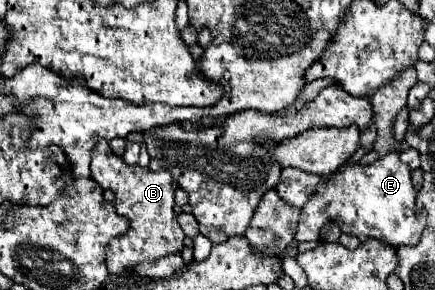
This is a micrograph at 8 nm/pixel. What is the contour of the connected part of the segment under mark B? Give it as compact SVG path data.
M103 140L103 142L97 142L95 148L91 150L91 178L103 186L103 188L109 188L115 192L115 212L119 216L125 216L129 222L131 222L131 230L127 232L125 238L117 238L109 242L107 246L106 264L111 270L111 274L127 274L131 268L135 268L137 264L143 264L143 262L157 262L169 254L181 254L185 244L185 234L177 222L177 214L175 214L175 192L179 188L179 184L175 182L175 178L167 172L167 170L159 170L159 172L151 172L149 168L141 168L139 164L125 164L121 156L117 156L111 148L109 148L109 142Z

